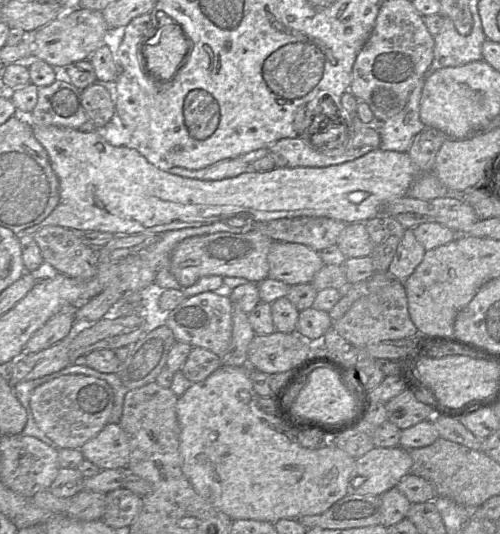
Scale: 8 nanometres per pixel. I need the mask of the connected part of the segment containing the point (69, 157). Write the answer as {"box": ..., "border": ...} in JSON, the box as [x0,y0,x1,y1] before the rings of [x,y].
{"box":[17,125,418,237],"border":[[[32,125],[32,129],[35,138],[47,151],[52,169],[58,177],[60,199],[43,221],[21,230],[17,233],[19,237],[34,236],[47,225],[110,232],[114,236],[163,234],[170,230],[225,222],[232,217],[247,217],[253,222],[295,217],[327,217],[346,224],[366,222],[381,213],[383,204],[406,196],[418,174],[407,152],[378,148],[353,161],[328,167],[275,167],[265,172],[246,171],[222,180],[199,180],[161,169],[149,162],[137,148],[113,146],[97,130],[81,132],[53,125]]]}

